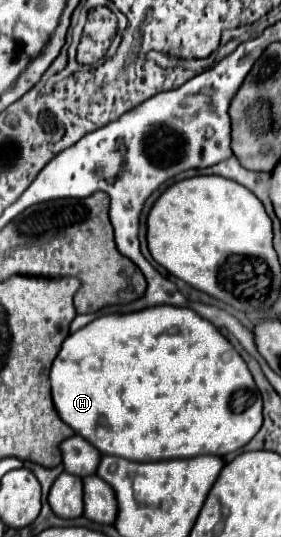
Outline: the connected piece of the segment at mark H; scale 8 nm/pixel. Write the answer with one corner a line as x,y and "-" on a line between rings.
155,306
155,308
145,308
145,310
133,312
133,314
111,314
111,316
101,316
97,320
93,320
85,328
77,330
65,338
65,342
51,366
51,388
53,388
55,408
65,424
69,424
87,442
91,442
101,454
119,456
119,458
127,458
127,460
135,460
135,462
193,458
199,454
225,456
225,454
235,452
241,446
245,446
259,432
259,428
263,424
261,392
257,390
247,364
243,362
239,352
233,348
233,344
209,320
201,318
191,308

